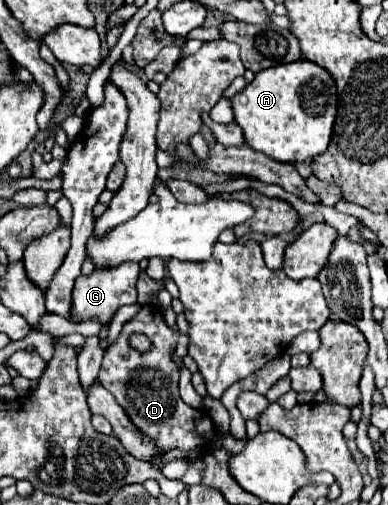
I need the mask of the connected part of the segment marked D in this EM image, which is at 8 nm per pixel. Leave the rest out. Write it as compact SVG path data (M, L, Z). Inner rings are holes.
M150 310L148 316L142 318L138 318L136 314L130 322L124 324L118 340L104 350L98 380L106 390L114 394L114 398L122 404L122 408L128 412L128 416L140 428L140 432L156 440L160 448L180 448L184 452L194 450L196 446L208 448L212 434L216 432L214 422L202 410L194 410L188 404L184 404L178 394L180 374L174 362L170 360L170 354L176 348L176 340L180 334L166 326L166 322L158 314L152 316L154 312L156 310ZM132 332L146 334L152 340L152 350L140 354L134 348L130 348L128 336Z

